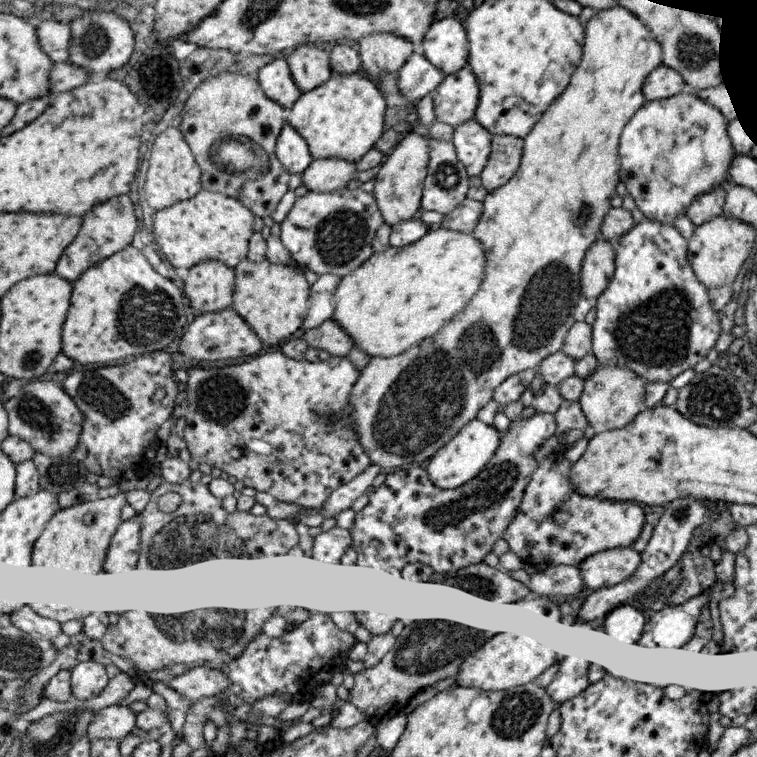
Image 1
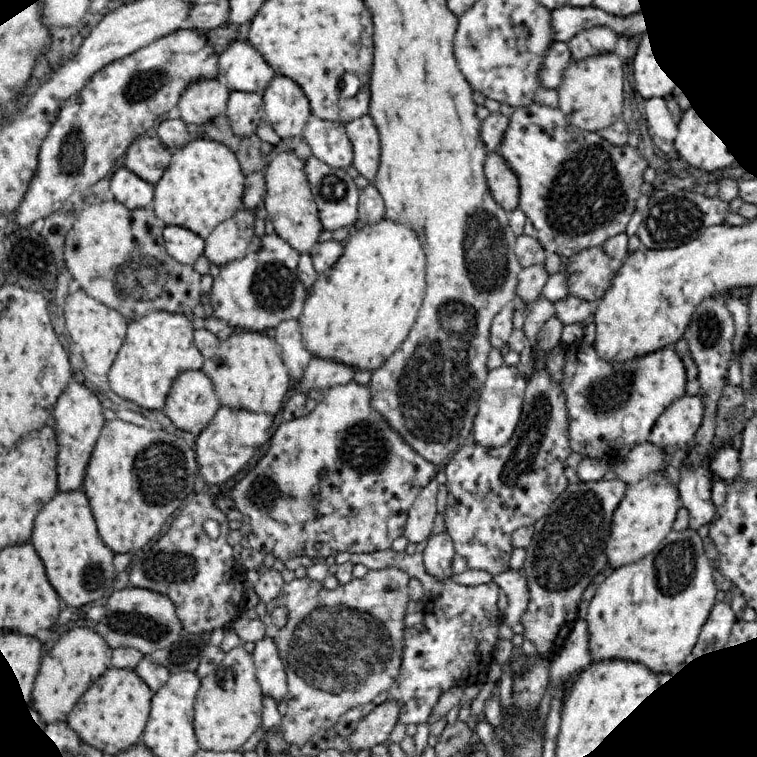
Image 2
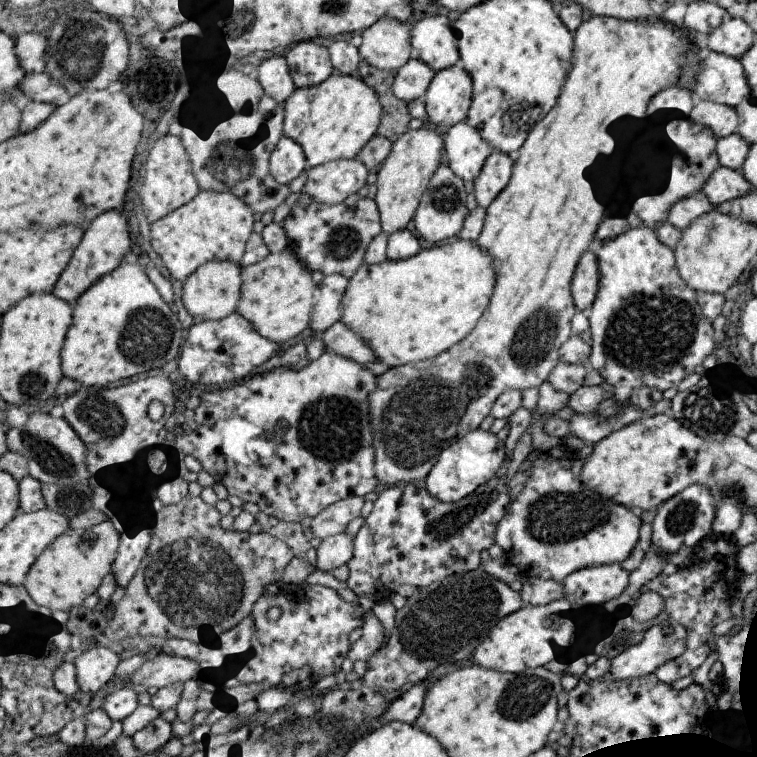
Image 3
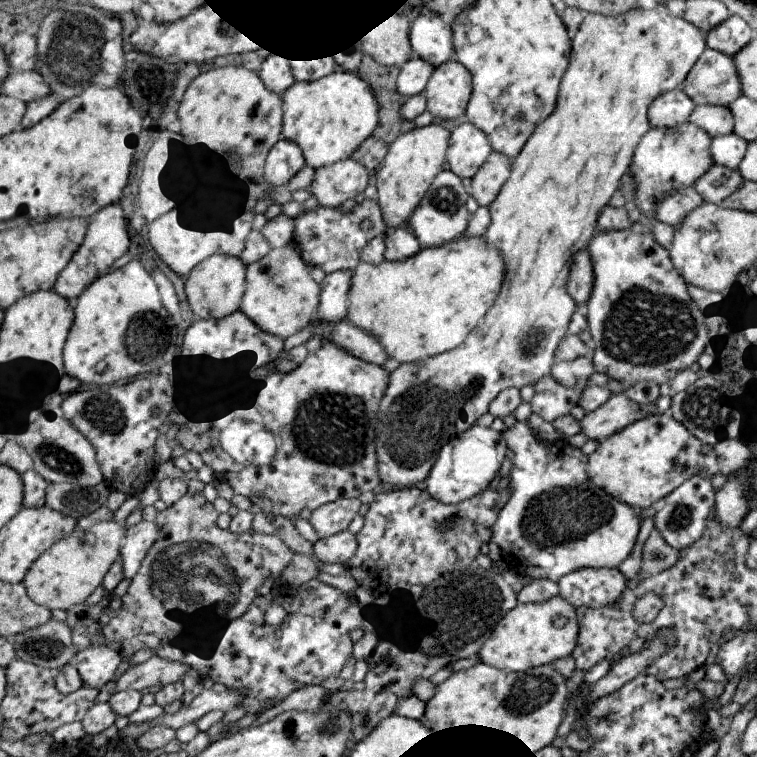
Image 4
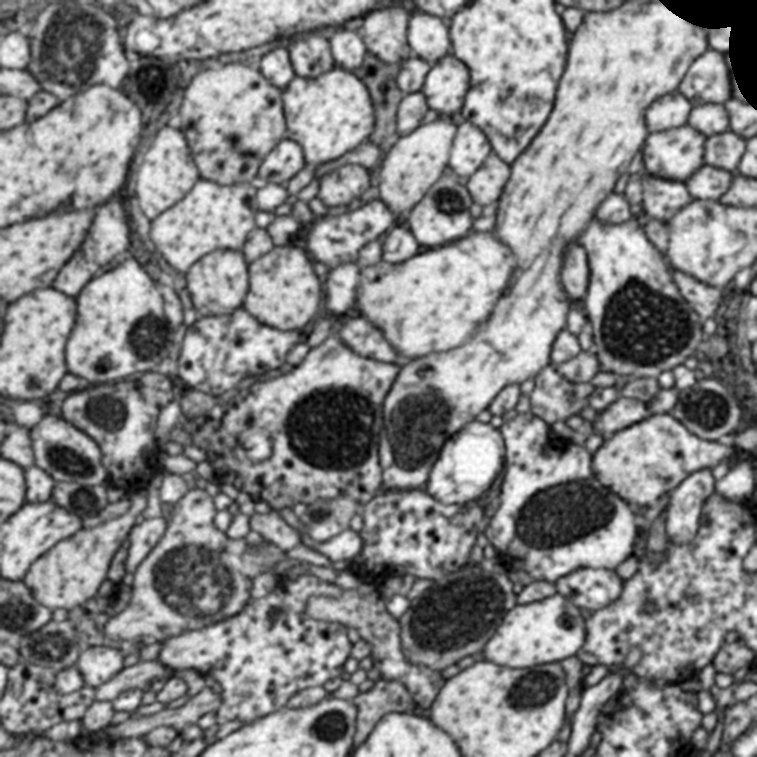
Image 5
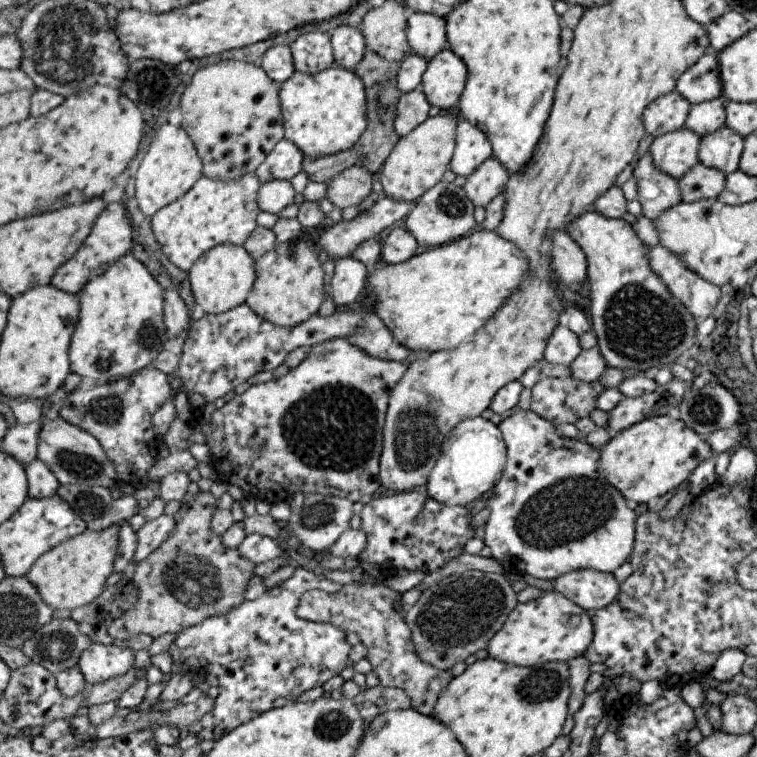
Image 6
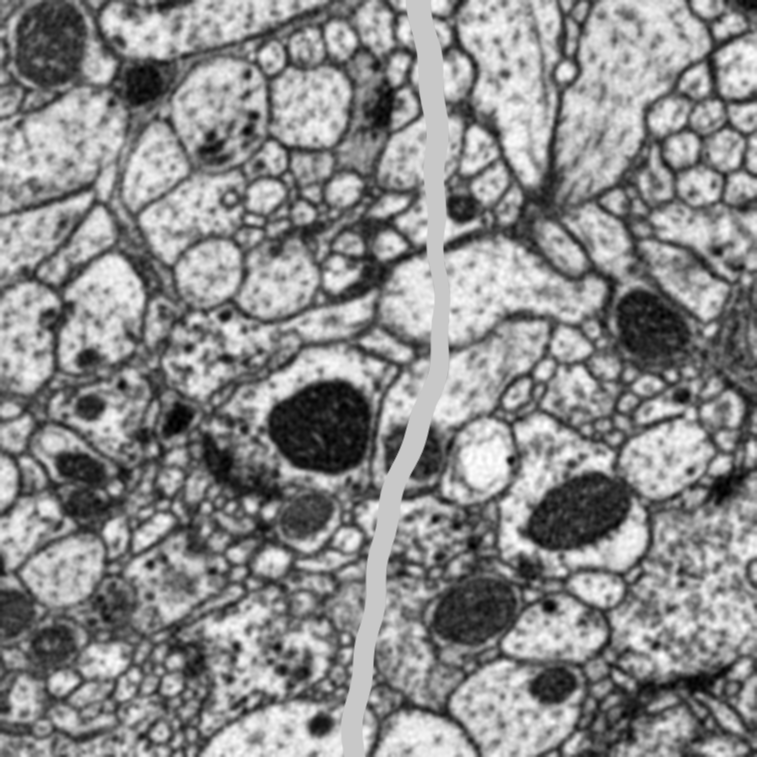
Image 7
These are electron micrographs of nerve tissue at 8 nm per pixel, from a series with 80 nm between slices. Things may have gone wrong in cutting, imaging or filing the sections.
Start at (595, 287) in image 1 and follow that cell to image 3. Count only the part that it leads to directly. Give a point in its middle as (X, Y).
(586, 284)

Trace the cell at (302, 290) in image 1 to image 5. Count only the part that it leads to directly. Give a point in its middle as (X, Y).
(285, 294)

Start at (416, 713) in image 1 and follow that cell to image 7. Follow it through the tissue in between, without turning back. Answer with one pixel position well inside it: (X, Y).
(516, 712)

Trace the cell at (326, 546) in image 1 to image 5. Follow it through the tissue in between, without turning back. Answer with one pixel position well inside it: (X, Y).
(344, 548)

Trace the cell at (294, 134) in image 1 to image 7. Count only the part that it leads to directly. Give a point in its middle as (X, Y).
(274, 159)

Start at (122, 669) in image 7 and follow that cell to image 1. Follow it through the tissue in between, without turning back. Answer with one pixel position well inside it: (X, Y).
(89, 680)

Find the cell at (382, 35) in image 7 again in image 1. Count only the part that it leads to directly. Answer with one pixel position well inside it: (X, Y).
(383, 55)

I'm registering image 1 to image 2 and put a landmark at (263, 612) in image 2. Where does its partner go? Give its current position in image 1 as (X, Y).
(156, 487)

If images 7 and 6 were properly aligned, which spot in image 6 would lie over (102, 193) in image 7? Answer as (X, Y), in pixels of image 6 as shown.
(117, 194)

